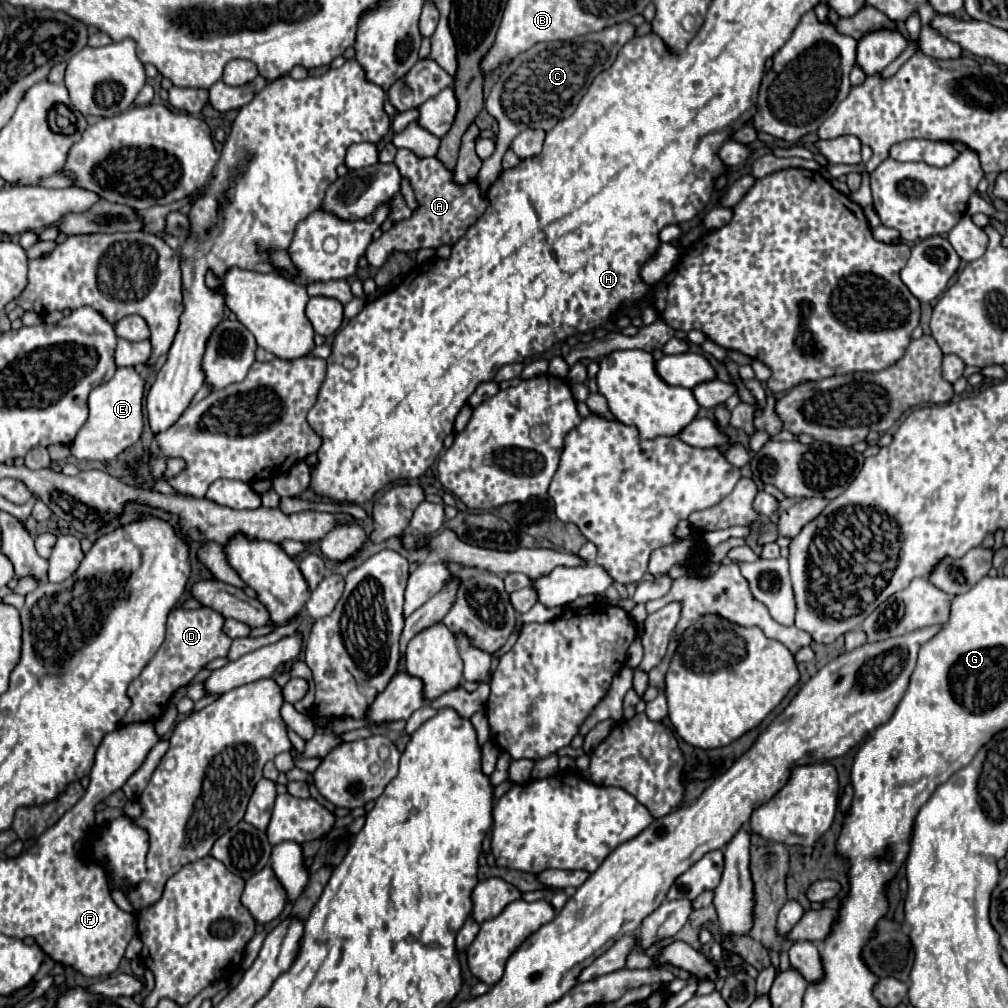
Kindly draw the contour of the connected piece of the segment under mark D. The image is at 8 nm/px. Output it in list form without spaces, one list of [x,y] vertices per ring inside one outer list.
[[[177,607],[169,613],[167,635],[165,635],[163,645],[159,647],[155,657],[145,665],[141,675],[137,679],[133,679],[129,685],[127,695],[133,701],[133,705],[129,707],[127,715],[123,717],[123,721],[121,721],[123,725],[135,723],[135,721],[161,719],[169,697],[179,687],[187,685],[209,661],[213,661],[217,657],[227,657],[227,651],[231,647],[231,639],[221,631],[223,621],[225,619],[209,607],[201,607],[201,609]]]

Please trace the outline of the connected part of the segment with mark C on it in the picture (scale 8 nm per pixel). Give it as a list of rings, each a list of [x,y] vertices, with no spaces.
[[[617,23],[599,33],[587,33],[571,41],[537,43],[525,53],[519,53],[503,69],[499,81],[493,85],[489,97],[485,99],[485,109],[497,119],[499,131],[495,153],[483,161],[483,167],[477,175],[481,193],[487,193],[491,183],[499,177],[501,157],[509,149],[513,137],[517,137],[525,129],[549,131],[553,129],[553,125],[557,125],[557,121],[569,117],[577,109],[581,97],[587,93],[597,73],[613,65],[621,45],[625,45],[625,41],[629,41],[633,35],[635,27],[631,23]]]

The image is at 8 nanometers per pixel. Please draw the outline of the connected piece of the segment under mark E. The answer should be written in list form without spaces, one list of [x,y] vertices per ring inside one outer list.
[[[119,367],[107,383],[95,387],[87,401],[89,417],[69,445],[71,455],[79,461],[111,461],[133,445],[143,431],[143,385],[141,375],[133,367]]]

